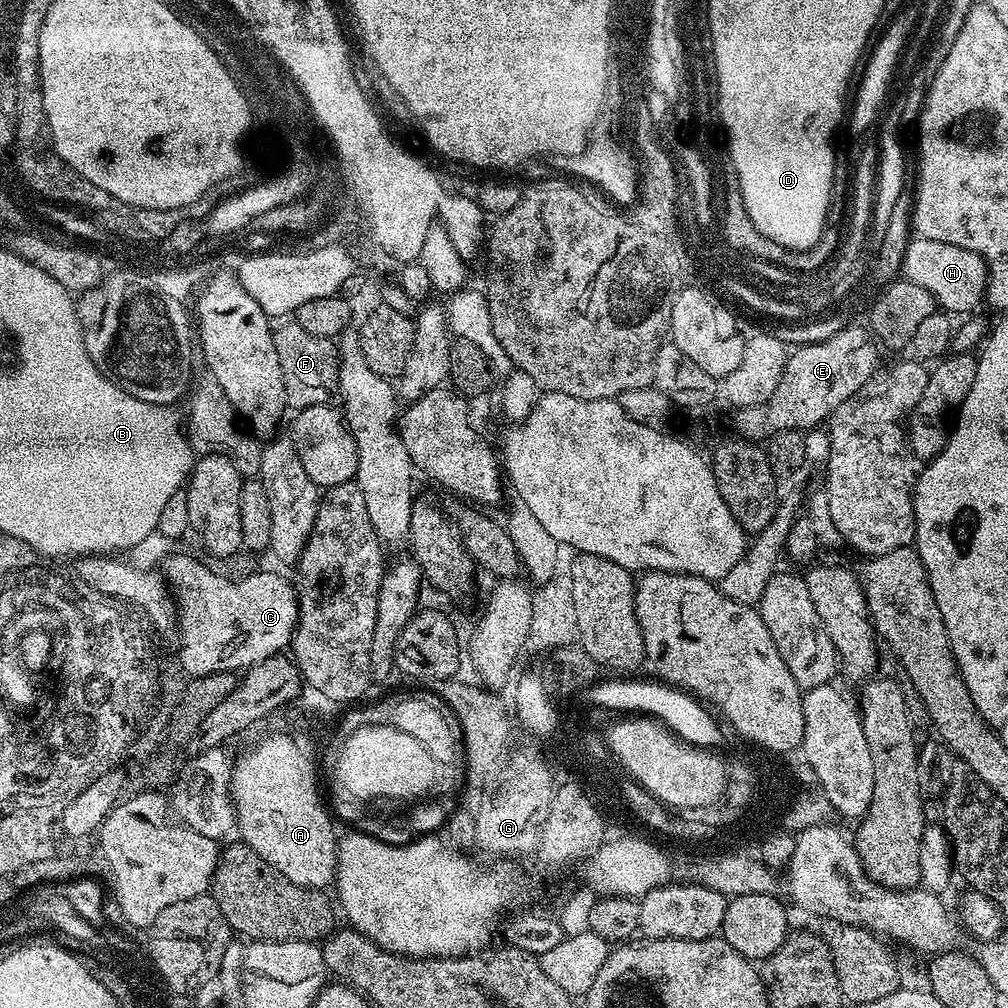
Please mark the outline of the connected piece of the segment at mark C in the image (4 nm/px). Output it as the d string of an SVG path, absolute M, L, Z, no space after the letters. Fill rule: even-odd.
M192 556L166 557L162 575L174 589L178 615L182 618L183 631L178 636L180 668L188 678L215 672L239 673L271 656L281 655L291 645L299 622L299 603L293 581L288 576L279 576L276 572L252 572L241 580L231 580L228 576L219 576L214 569L207 568Z

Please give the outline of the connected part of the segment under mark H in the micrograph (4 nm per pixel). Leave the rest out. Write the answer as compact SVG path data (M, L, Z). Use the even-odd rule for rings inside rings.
M912 238L908 249L902 252L903 279L922 286L934 294L936 303L945 312L972 314L979 304L985 303L988 294L988 263L974 250L962 250L962 246L950 246L930 238Z

